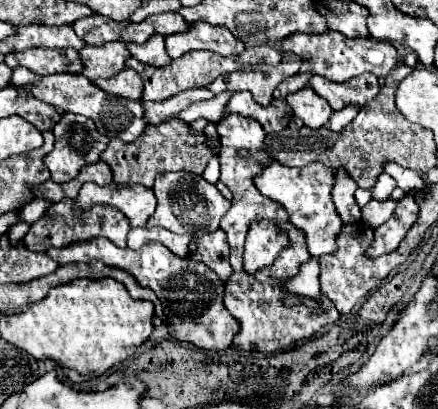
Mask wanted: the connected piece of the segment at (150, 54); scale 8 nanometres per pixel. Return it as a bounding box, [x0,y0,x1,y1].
[127,35,171,67]

